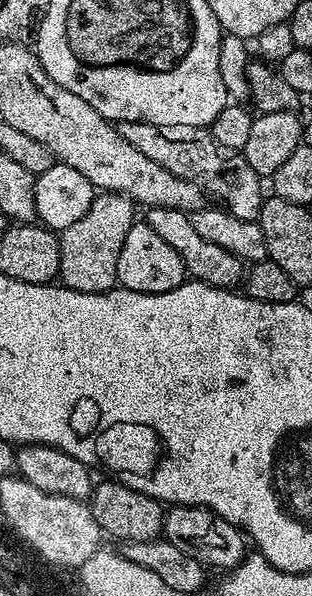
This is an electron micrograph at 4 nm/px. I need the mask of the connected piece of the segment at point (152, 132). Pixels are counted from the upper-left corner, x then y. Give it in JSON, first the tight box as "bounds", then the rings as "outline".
{"bounds":[118,121,266,220],"outline":[[[121,121],[118,128],[122,139],[130,147],[138,147],[146,159],[154,159],[175,177],[195,181],[209,198],[217,197],[219,204],[238,219],[257,220],[260,206],[266,200],[266,193],[260,190],[262,178],[246,163],[243,152],[222,147],[204,127],[189,125],[155,125],[145,121]]]}

